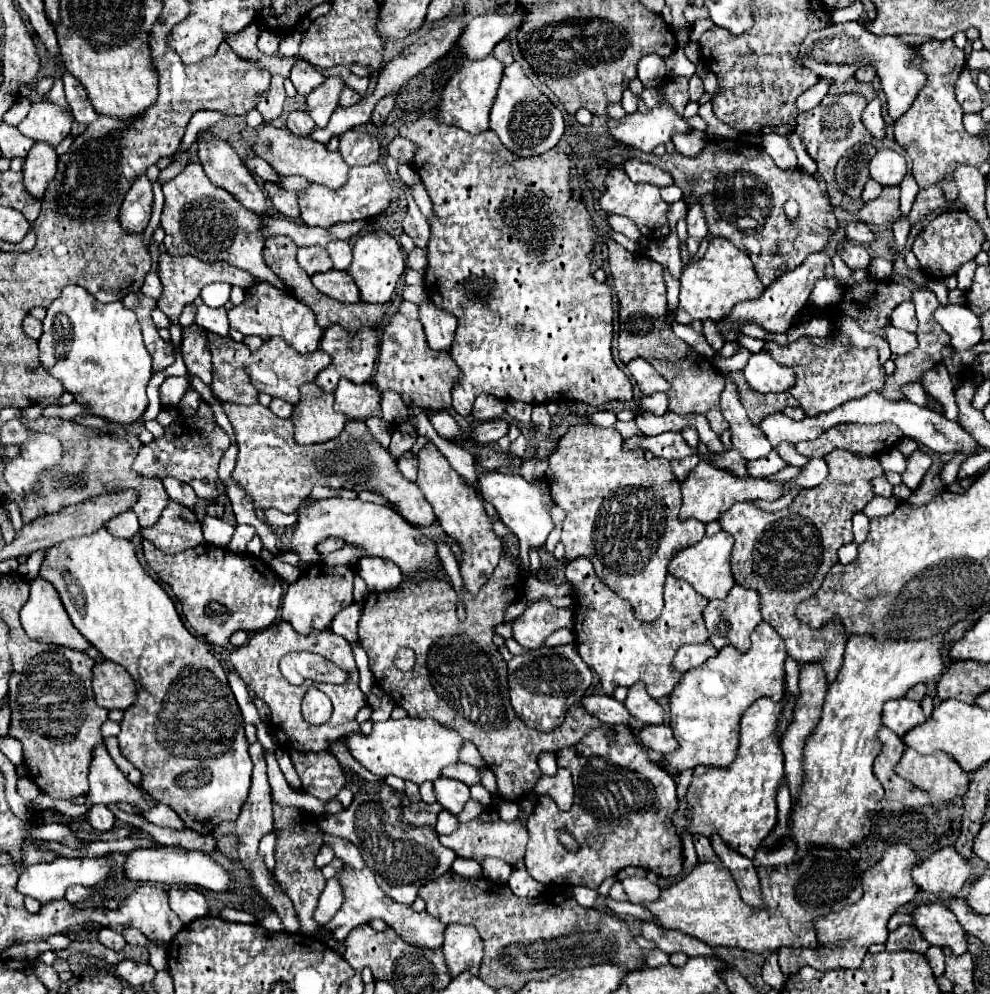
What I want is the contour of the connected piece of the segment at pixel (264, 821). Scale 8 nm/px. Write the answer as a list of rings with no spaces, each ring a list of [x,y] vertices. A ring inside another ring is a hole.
[[[256,740],[250,744],[250,758],[254,762],[254,772],[252,772],[252,788],[250,788],[250,794],[248,794],[248,800],[238,816],[238,820],[234,822],[220,822],[216,828],[214,828],[214,836],[226,836],[226,834],[232,834],[238,838],[238,856],[240,856],[240,862],[244,864],[244,868],[250,872],[250,878],[252,878],[252,886],[260,892],[262,898],[266,898],[270,902],[270,906],[274,908],[274,912],[278,912],[278,916],[282,918],[284,922],[284,928],[286,932],[300,932],[300,924],[298,924],[298,918],[296,918],[296,912],[294,912],[294,906],[290,904],[290,898],[284,894],[284,892],[276,892],[272,886],[270,886],[270,872],[266,870],[264,866],[264,860],[262,856],[258,854],[258,842],[264,834],[268,834],[272,830],[272,800],[270,800],[270,784],[268,784],[268,778],[266,778],[266,760],[264,760],[264,748],[262,744]]]

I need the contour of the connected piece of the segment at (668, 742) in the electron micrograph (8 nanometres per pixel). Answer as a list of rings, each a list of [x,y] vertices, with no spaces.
[[[658,724],[658,726],[644,726],[638,736],[642,736],[642,742],[648,746],[648,748],[654,748],[656,752],[662,752],[662,754],[668,754],[668,752],[674,752],[678,750],[678,742],[674,738],[674,732],[670,726],[666,724]]]

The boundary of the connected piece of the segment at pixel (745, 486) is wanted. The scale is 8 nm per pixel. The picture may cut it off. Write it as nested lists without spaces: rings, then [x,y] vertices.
[[[700,444],[698,446],[698,456],[700,456],[700,464],[688,474],[688,478],[682,482],[682,508],[680,508],[680,518],[696,518],[700,522],[710,522],[710,520],[718,520],[726,510],[730,510],[736,502],[744,502],[744,500],[778,500],[784,492],[788,492],[792,488],[792,480],[788,482],[774,482],[774,480],[766,480],[766,478],[738,478],[728,470],[716,468],[710,462],[710,450]]]

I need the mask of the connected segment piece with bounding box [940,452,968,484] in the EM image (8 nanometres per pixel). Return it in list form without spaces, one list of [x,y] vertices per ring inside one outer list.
[[[958,452],[958,454],[954,454],[954,458],[942,468],[942,472],[940,472],[940,476],[942,476],[942,480],[946,482],[946,484],[952,484],[954,480],[956,480],[956,476],[958,476],[958,470],[960,470],[960,466],[962,466],[962,462],[968,458],[968,454],[962,454],[962,452]]]

